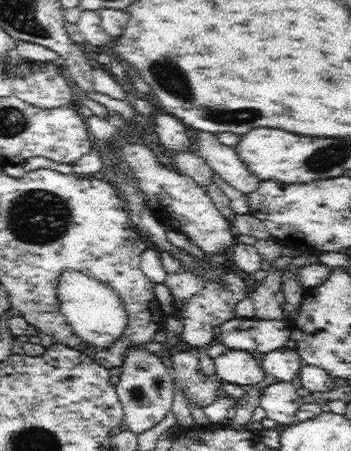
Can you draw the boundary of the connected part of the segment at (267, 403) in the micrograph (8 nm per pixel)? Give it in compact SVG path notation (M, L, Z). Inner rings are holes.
M291 381L269 384L260 395L259 406L265 410L266 417L278 424L293 424L298 409L304 404L303 397L297 391L297 386Z

